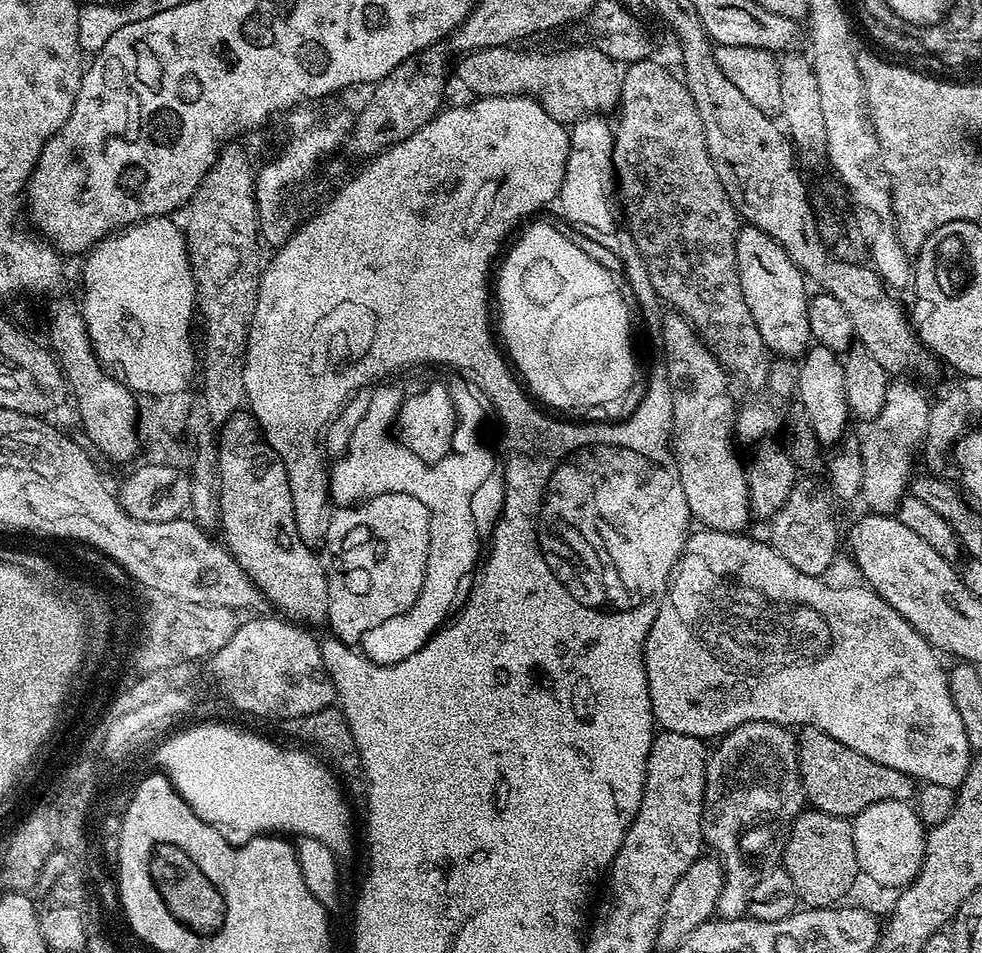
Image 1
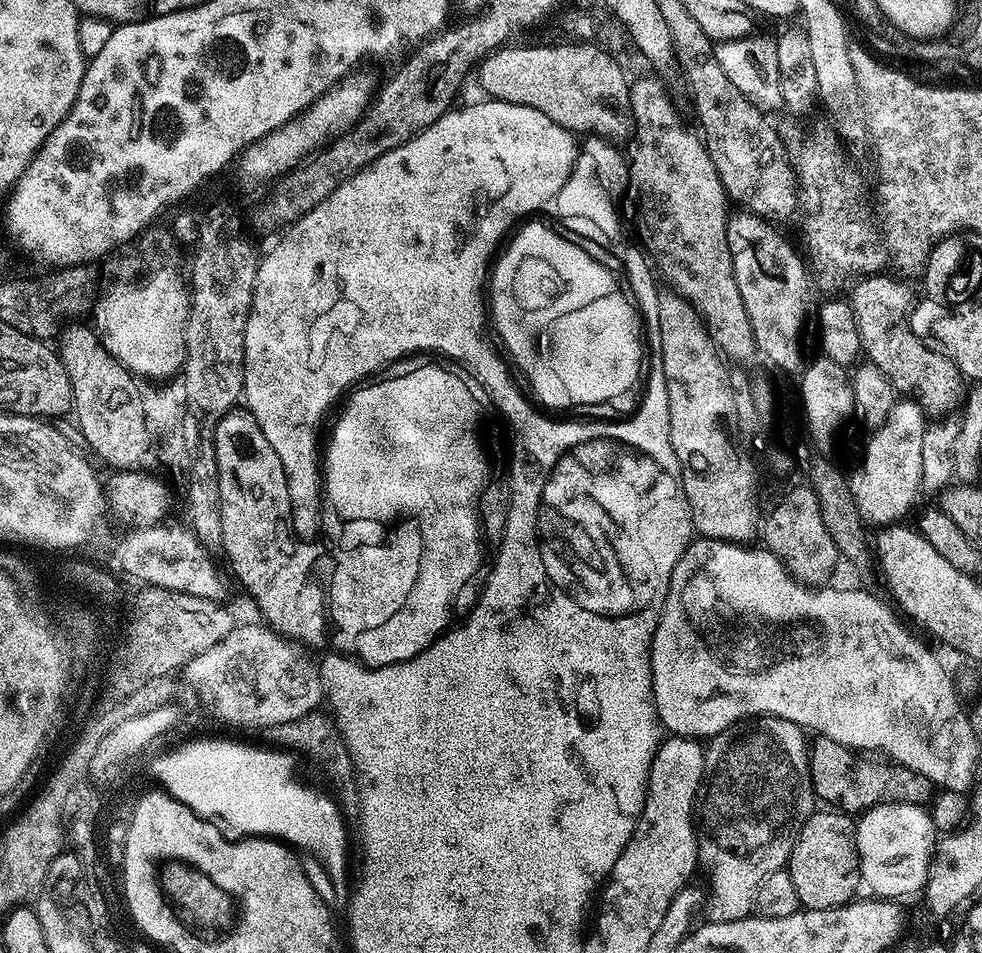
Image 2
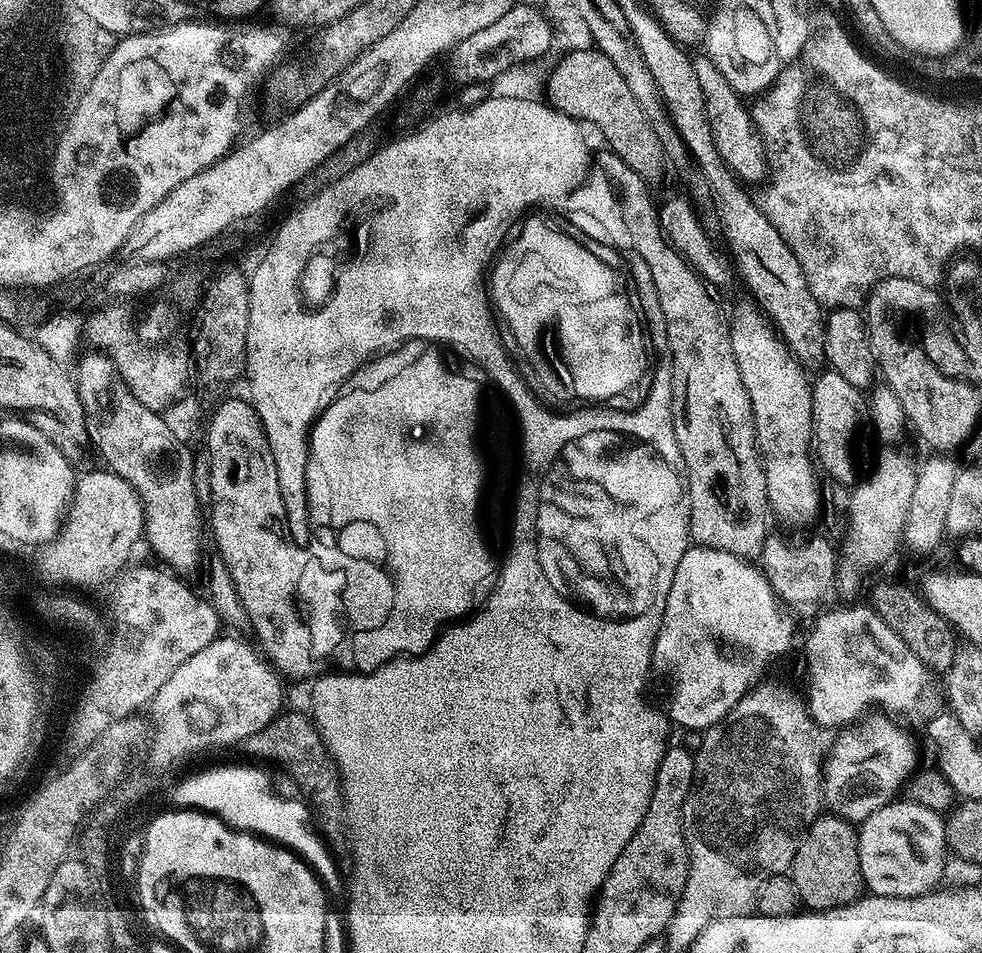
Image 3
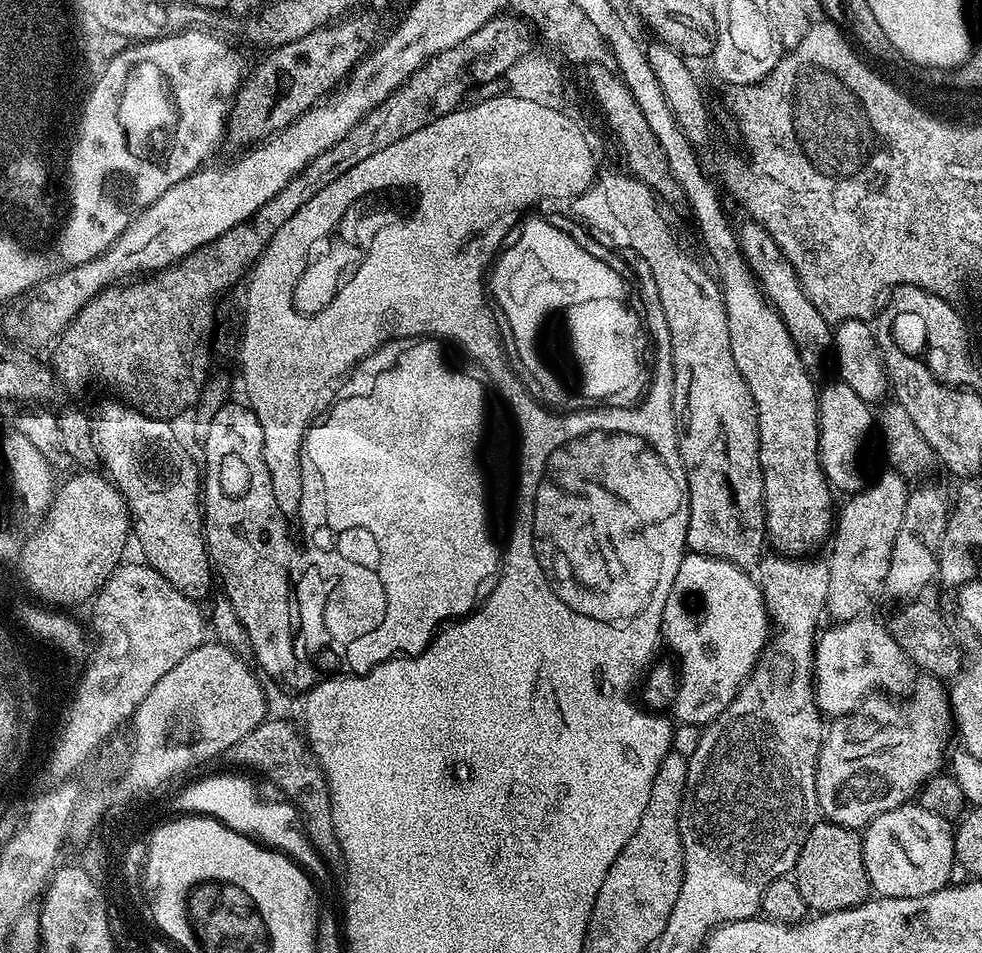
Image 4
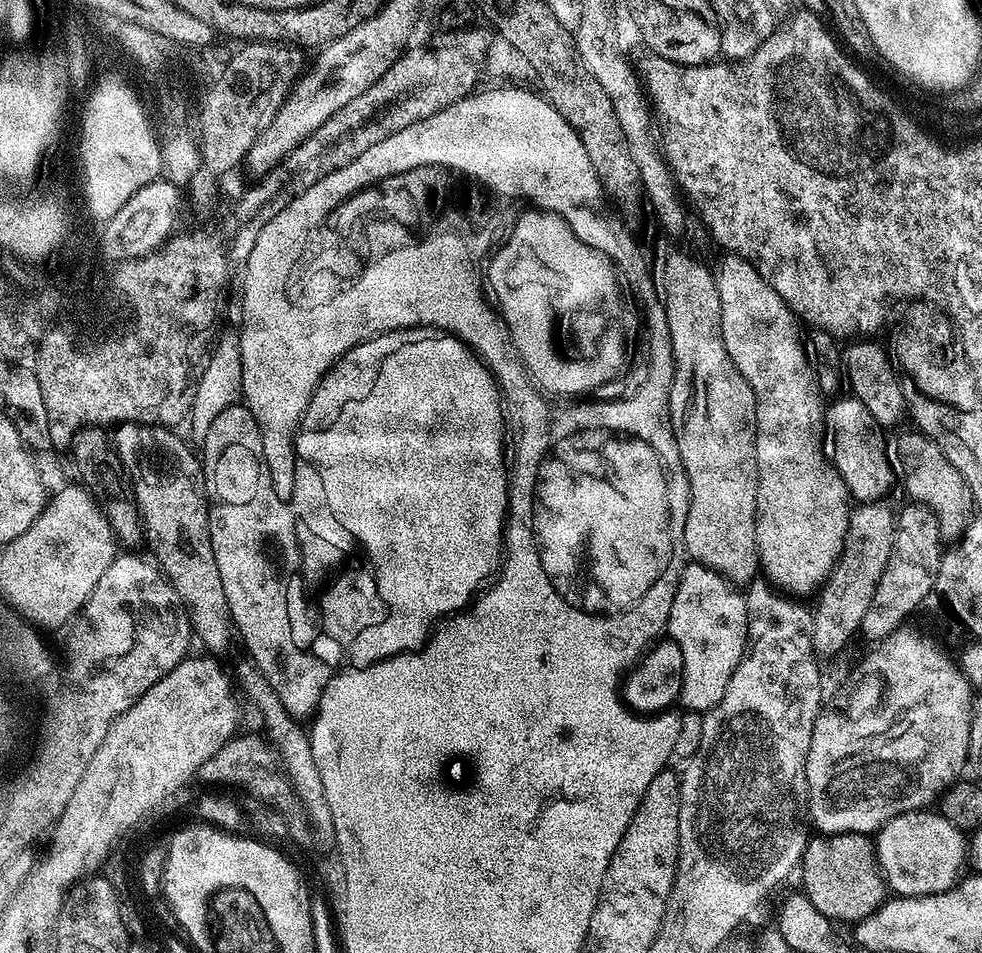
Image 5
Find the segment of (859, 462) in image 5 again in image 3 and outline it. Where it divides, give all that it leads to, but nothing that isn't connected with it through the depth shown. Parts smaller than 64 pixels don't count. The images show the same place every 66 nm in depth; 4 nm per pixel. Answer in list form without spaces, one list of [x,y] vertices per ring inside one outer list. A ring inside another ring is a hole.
[[[824,370],[817,376],[820,377],[811,381],[814,456],[819,467],[828,471],[829,481],[852,486],[858,480],[856,468],[852,465],[852,435],[856,432],[860,412],[862,416],[862,392],[861,389],[850,386],[850,382],[846,382],[846,378],[842,378],[842,374],[837,372]]]

